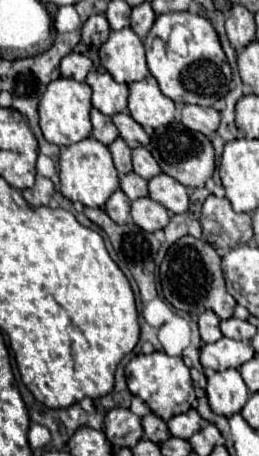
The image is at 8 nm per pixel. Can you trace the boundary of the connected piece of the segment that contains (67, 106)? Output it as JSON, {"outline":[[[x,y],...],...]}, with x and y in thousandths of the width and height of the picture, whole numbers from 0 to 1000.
{"outline":[[[224,171],[185,184],[185,197],[170,215],[154,219],[147,246],[154,246],[154,281],[185,311],[224,320],[270,320],[347,298],[355,272],[347,272],[347,211],[355,193],[332,180],[293,180],[270,171]]]}

